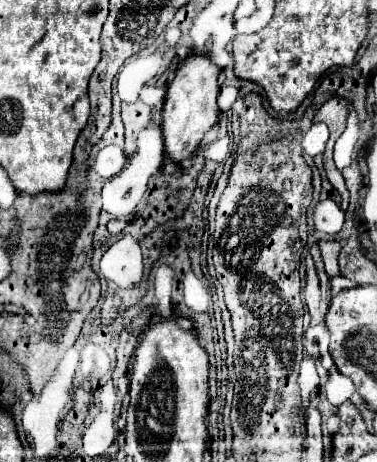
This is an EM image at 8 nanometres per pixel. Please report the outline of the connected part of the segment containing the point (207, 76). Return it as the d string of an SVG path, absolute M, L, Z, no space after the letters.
M191 55L179 63L175 77L167 83L161 129L163 129L163 139L165 139L165 153L169 155L173 163L193 157L205 133L213 127L219 115L219 107L217 107L219 73L221 69L211 61L209 55Z

